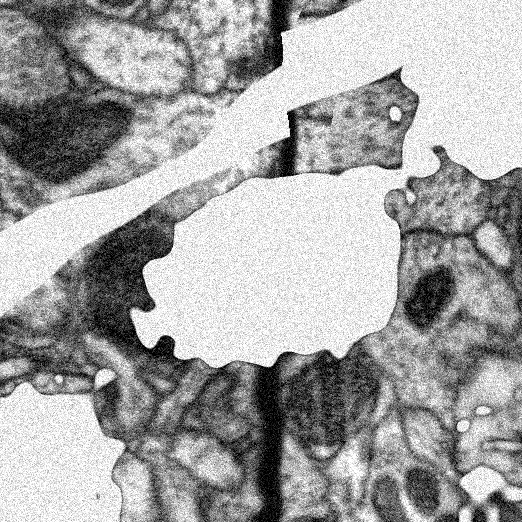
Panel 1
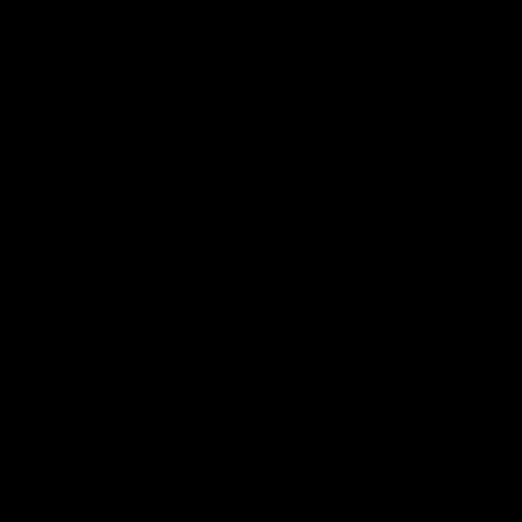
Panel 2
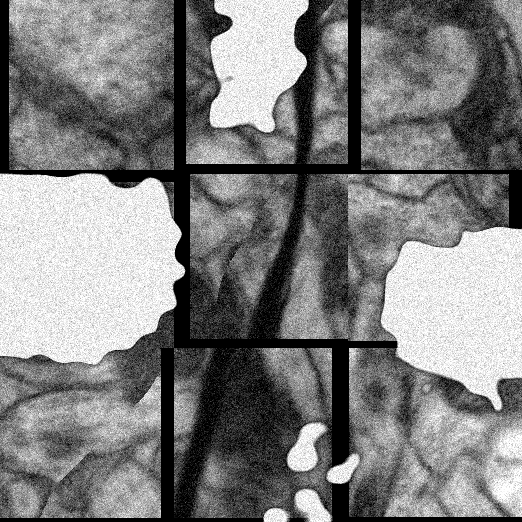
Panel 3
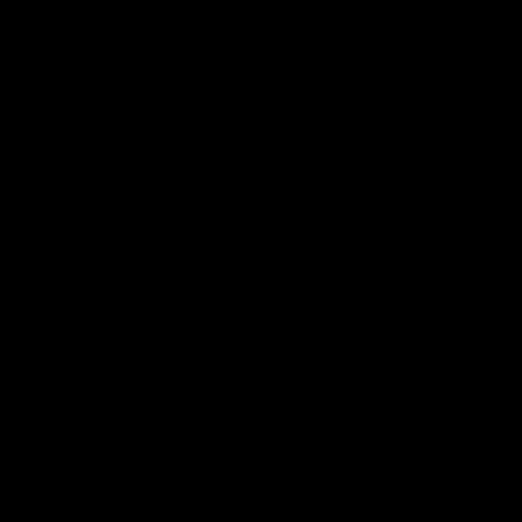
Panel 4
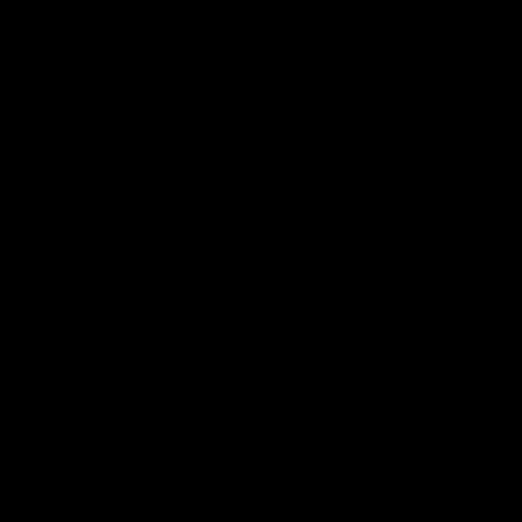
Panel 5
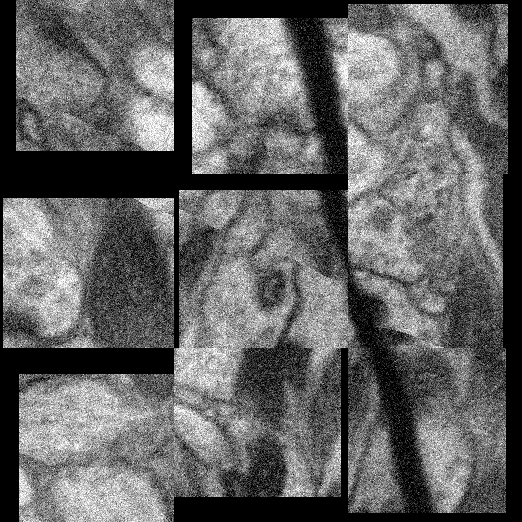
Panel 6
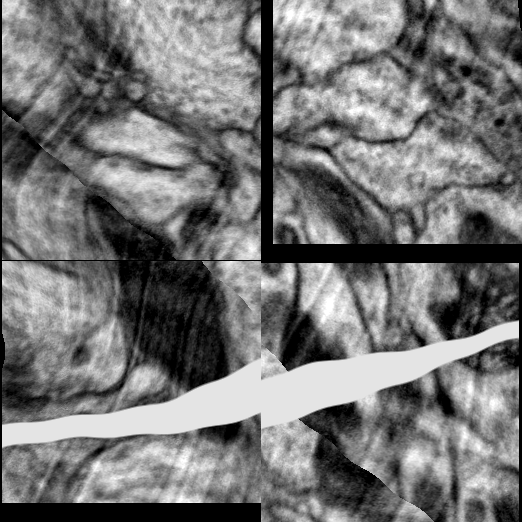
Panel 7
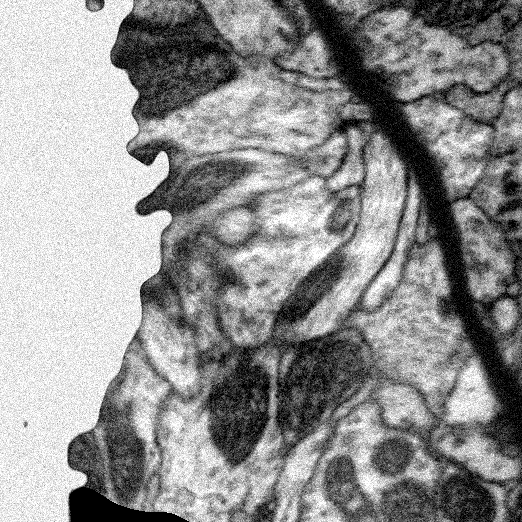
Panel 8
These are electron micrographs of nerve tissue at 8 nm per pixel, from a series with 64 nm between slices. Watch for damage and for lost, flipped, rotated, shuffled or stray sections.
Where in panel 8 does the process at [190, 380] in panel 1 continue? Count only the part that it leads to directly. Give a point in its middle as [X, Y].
[233, 228]

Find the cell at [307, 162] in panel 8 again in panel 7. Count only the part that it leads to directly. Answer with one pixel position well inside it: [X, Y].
[308, 173]

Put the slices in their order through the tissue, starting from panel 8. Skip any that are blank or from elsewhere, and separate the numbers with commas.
8, 1, 6, 7, 3

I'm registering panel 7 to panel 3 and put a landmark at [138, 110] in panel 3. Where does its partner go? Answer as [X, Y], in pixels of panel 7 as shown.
[61, 111]

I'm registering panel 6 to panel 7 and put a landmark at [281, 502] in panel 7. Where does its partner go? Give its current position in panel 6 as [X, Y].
[186, 404]

